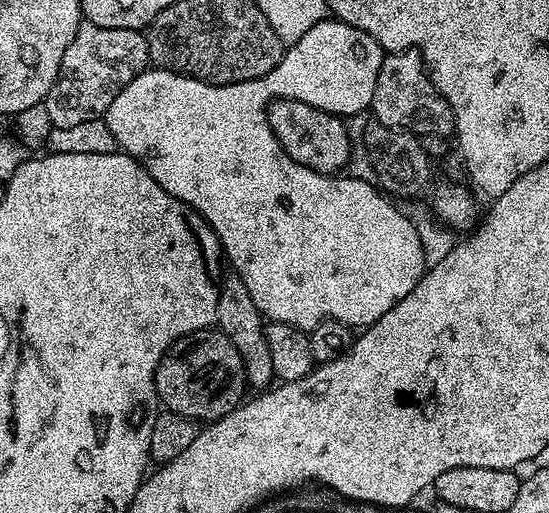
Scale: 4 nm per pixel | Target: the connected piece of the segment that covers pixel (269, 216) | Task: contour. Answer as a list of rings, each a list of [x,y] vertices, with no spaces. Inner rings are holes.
[[[330,17],[319,25],[315,25],[315,29],[307,29],[307,33],[303,33],[303,37],[299,37],[297,43],[286,46],[279,65],[263,77],[217,87],[214,83],[204,83],[198,79],[181,75],[181,87],[177,87],[179,81],[177,81],[176,75],[173,78],[173,89],[177,89],[177,93],[171,95],[171,85],[169,85],[169,89],[165,89],[165,79],[161,81],[161,77],[143,77],[140,74],[136,75],[121,90],[119,97],[115,97],[115,101],[111,101],[111,105],[104,113],[103,123],[109,126],[114,141],[118,143],[114,144],[124,154],[139,161],[143,165],[143,169],[147,169],[151,178],[164,191],[171,193],[171,197],[178,199],[186,208],[194,207],[209,222],[210,229],[217,231],[217,239],[221,242],[221,247],[225,250],[230,265],[233,266],[230,268],[240,277],[243,285],[247,285],[247,293],[251,293],[251,301],[255,301],[255,305],[261,310],[262,316],[266,320],[274,323],[286,323],[306,333],[312,331],[315,325],[319,325],[325,319],[334,319],[340,323],[345,323],[351,329],[364,329],[370,327],[375,321],[379,321],[379,317],[383,317],[383,313],[387,313],[387,309],[391,309],[399,301],[403,301],[403,297],[407,297],[407,293],[411,293],[411,289],[415,289],[415,285],[419,285],[419,281],[425,275],[427,268],[416,222],[412,218],[409,220],[393,204],[396,202],[392,198],[386,197],[374,184],[365,180],[354,177],[341,179],[345,177],[340,174],[321,175],[317,171],[299,165],[299,161],[292,159],[283,149],[283,145],[279,145],[279,141],[269,124],[269,105],[274,99],[280,98],[298,99],[307,105],[342,117],[357,115],[360,111],[368,112],[373,101],[375,77],[379,77],[379,65],[382,58],[383,52],[381,46],[375,41],[375,37],[371,37],[363,29],[355,29],[336,17]]]

